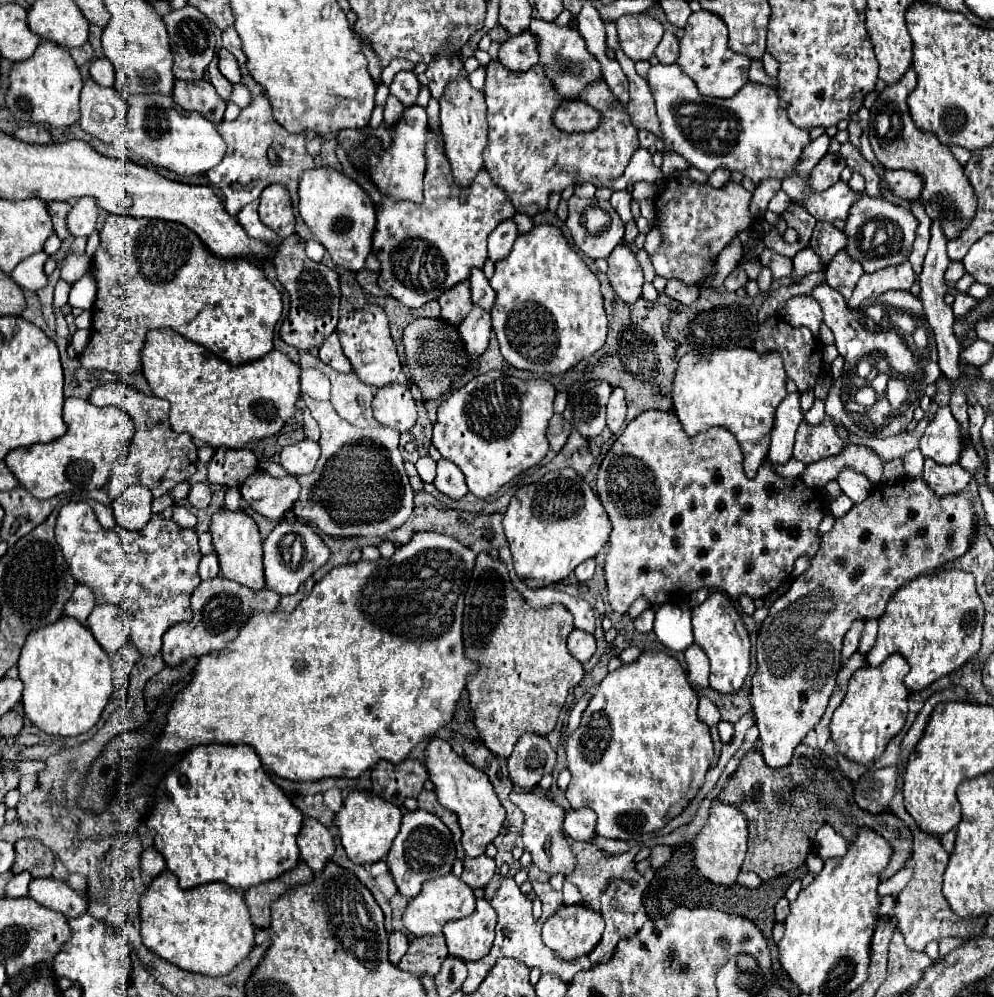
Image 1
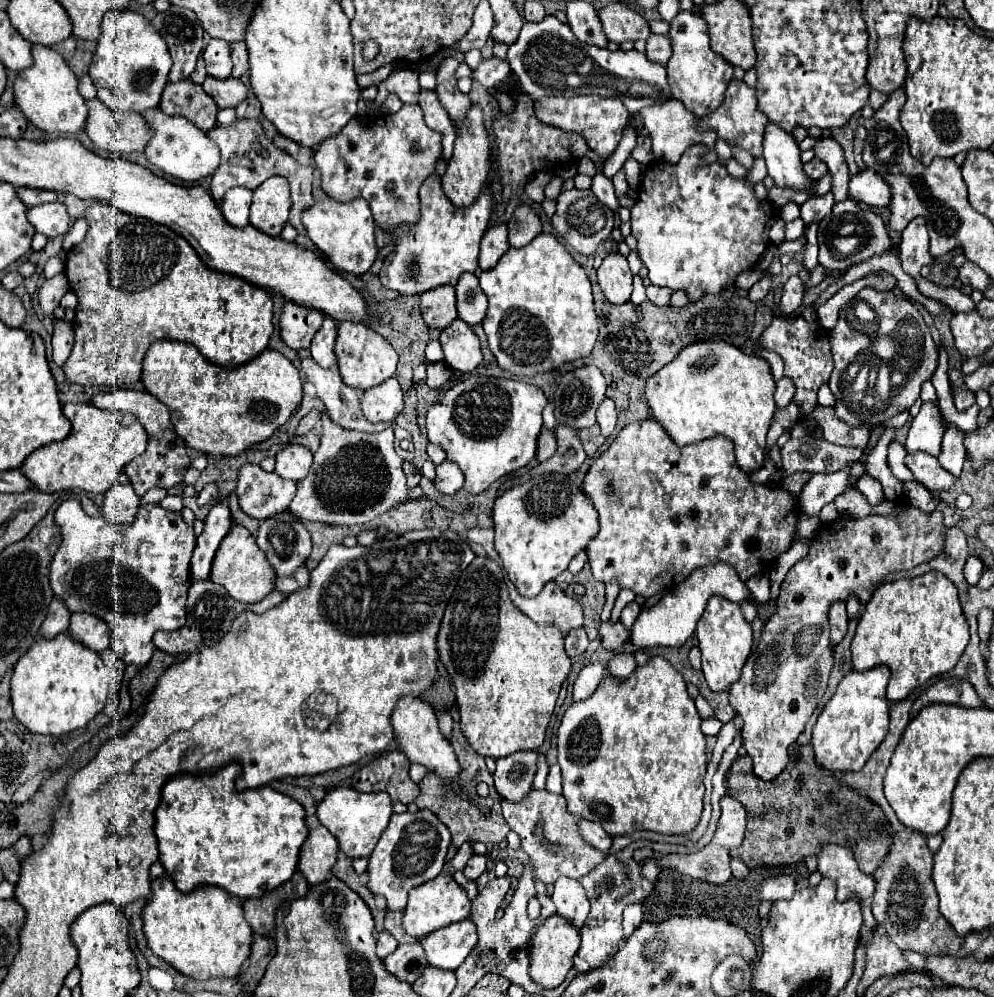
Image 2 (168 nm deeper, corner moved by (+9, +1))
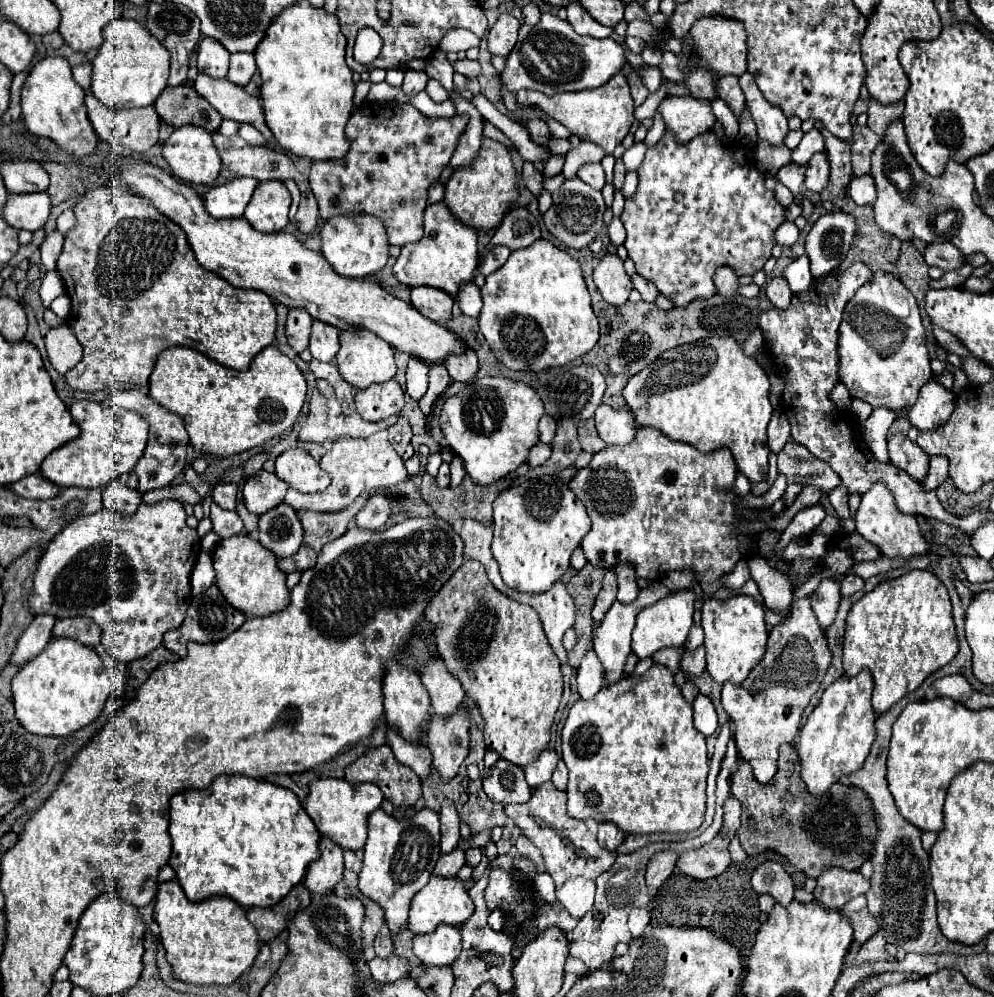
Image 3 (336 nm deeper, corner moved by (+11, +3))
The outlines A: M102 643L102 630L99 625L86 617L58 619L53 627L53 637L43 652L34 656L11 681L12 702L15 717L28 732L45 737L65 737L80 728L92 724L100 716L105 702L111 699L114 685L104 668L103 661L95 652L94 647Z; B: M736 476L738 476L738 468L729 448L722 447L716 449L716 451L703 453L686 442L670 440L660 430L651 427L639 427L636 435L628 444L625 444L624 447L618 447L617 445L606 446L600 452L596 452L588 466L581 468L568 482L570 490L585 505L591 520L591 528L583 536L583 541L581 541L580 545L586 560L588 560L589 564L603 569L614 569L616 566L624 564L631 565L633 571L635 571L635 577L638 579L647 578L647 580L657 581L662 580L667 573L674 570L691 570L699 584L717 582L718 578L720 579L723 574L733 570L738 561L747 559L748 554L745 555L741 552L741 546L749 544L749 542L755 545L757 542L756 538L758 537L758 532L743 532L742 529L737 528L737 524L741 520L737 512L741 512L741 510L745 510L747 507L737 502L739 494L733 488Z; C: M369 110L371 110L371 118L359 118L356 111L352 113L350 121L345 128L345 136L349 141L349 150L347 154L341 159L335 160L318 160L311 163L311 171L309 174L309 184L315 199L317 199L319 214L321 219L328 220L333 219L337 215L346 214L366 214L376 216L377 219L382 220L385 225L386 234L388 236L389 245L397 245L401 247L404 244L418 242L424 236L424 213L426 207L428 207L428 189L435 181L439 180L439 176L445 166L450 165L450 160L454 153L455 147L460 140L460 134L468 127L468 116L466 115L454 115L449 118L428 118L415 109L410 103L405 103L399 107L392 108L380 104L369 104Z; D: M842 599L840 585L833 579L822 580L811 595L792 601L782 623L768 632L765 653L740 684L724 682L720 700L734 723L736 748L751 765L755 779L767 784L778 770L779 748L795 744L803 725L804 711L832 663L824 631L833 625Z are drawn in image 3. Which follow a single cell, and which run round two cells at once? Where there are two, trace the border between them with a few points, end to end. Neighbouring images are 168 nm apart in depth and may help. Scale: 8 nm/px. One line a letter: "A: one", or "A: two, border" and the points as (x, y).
A: two, border (53, 637), (69, 637), (93, 648)
B: one
C: one
D: two, border (810, 595), (809, 598), (817, 618), (817, 623), (823, 631)

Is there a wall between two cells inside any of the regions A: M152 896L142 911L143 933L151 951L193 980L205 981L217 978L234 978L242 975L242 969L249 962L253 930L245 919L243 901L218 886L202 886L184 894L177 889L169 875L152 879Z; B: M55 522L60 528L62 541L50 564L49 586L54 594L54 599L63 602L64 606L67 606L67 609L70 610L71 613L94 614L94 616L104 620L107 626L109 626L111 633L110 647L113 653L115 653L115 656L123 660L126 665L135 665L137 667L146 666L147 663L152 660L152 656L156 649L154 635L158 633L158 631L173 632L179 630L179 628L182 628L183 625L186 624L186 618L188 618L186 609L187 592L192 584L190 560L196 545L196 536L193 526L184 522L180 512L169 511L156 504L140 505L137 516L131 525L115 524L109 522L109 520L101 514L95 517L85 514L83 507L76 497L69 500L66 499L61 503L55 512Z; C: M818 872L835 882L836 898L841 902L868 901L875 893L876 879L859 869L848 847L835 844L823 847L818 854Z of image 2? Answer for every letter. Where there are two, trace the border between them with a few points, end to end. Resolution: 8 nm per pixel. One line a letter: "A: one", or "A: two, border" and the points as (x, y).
A: one
B: one
C: one

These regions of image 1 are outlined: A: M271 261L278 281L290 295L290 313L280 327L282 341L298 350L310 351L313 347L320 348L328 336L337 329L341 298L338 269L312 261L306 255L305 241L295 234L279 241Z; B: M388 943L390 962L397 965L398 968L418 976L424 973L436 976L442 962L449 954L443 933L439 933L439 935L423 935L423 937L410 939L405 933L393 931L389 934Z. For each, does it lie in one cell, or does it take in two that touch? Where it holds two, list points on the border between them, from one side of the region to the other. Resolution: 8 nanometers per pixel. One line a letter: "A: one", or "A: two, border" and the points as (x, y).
A: one
B: two, border (410, 939), (407, 949), (397, 962), (397, 965)

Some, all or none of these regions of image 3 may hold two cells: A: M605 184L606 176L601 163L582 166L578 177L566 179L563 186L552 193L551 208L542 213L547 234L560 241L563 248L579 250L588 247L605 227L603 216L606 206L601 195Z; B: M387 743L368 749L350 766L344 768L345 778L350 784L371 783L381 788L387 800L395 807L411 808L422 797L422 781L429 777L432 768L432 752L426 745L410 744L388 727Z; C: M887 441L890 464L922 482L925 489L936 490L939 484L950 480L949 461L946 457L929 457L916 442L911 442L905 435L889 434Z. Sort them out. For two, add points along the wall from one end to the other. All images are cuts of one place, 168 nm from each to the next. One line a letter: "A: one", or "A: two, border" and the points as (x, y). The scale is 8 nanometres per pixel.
A: two, border (578, 177), (589, 186), (600, 191)
B: two, border (387, 743), (392, 753), (421, 781)
C: two, border (930, 457), (927, 475), (921, 481)

